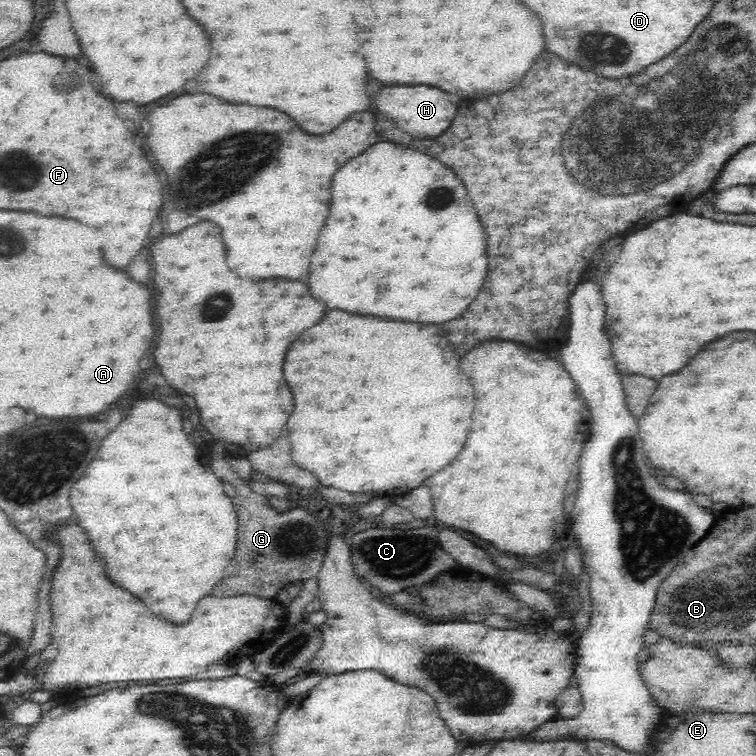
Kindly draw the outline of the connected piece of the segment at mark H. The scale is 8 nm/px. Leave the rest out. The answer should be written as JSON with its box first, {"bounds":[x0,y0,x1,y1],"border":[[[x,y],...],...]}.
{"bounds":[374,86,458,138],"border":[[[392,86],[382,88],[378,96],[374,98],[374,104],[378,112],[382,112],[388,120],[394,120],[398,128],[402,128],[406,134],[414,138],[434,138],[442,134],[456,116],[458,110],[458,96],[446,94],[432,86]]]}

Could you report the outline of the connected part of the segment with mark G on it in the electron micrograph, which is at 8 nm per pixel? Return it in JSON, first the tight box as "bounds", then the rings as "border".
{"bounds":[210,442,328,598],"border":[[[216,442],[214,448],[210,448],[210,462],[212,462],[212,470],[214,470],[215,475],[221,479],[222,483],[228,482],[236,488],[235,497],[232,497],[231,501],[235,507],[238,523],[237,547],[236,556],[234,556],[232,564],[228,566],[228,570],[224,574],[224,580],[218,582],[218,586],[212,590],[212,596],[222,598],[222,596],[254,594],[254,596],[260,596],[260,598],[274,598],[280,588],[284,588],[284,586],[296,582],[296,580],[303,581],[314,578],[323,561],[327,543],[325,532],[328,527],[324,526],[324,522],[318,522],[316,515],[309,513],[306,509],[291,508],[288,512],[276,512],[269,505],[268,497],[256,494],[249,485],[240,480],[230,470],[226,456],[224,448],[218,442]]]}

